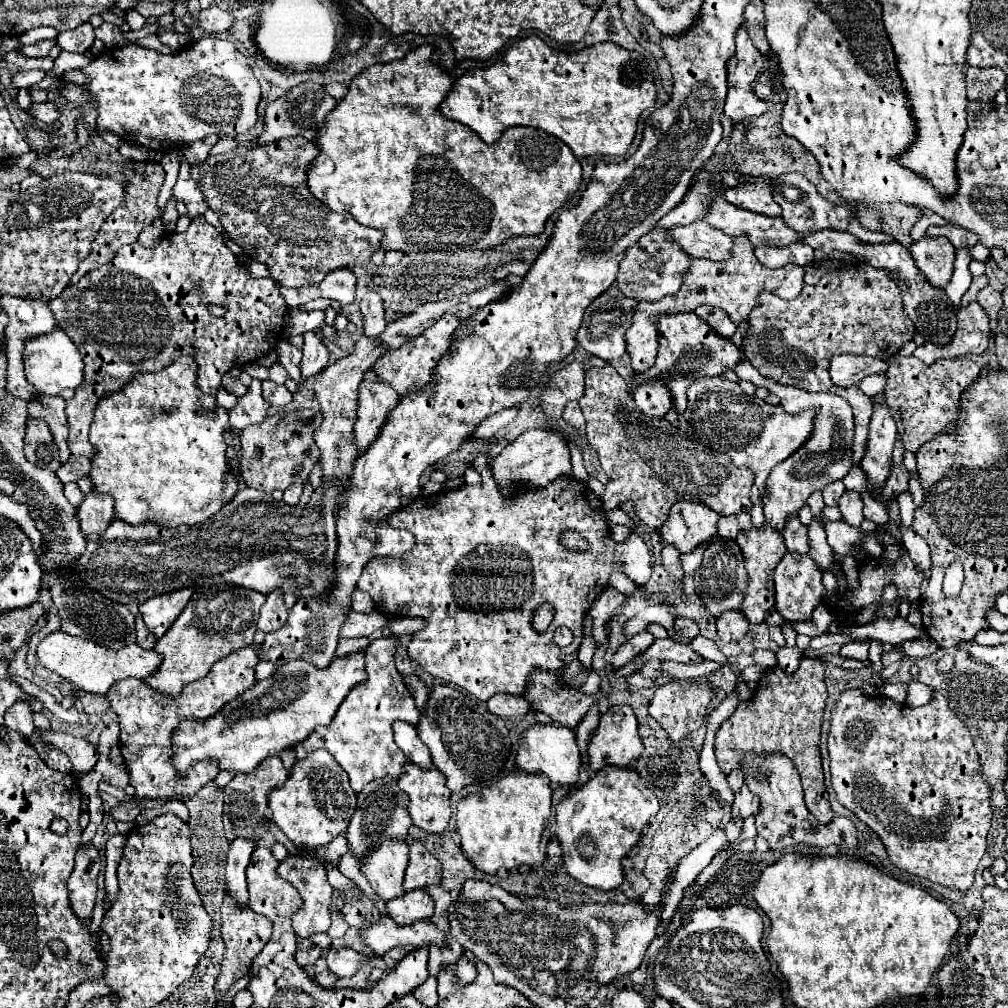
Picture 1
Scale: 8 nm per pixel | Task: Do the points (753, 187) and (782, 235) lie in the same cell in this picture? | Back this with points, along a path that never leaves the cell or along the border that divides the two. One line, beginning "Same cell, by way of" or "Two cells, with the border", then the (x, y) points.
Two cells, with the border (723, 196), (728, 202), (730, 202), (730, 204), (738, 206), (738, 208), (749, 210), (750, 212), (761, 214), (765, 217), (781, 216)

